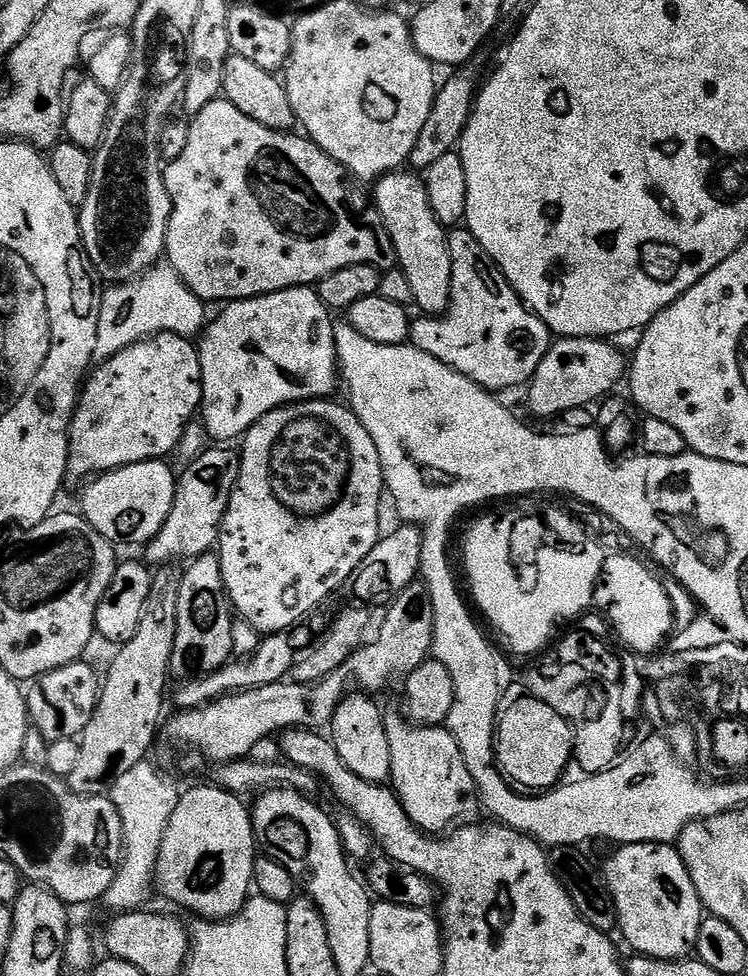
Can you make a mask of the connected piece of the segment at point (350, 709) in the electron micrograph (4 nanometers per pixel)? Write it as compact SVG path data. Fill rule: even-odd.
M350 694L339 704L329 724L330 739L343 764L364 781L387 783L390 779L390 744L387 741L384 712L366 694Z

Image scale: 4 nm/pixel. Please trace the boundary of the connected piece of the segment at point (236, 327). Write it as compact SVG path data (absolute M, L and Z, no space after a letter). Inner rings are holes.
M315 287L287 288L249 300L225 303L220 317L198 340L202 366L202 427L216 442L239 441L263 416L285 404L302 400L323 400L338 388L336 324Z

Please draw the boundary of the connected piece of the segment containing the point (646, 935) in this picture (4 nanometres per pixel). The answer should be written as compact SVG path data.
M622 844L615 851L602 864L602 871L620 919L619 935L624 935L624 940L633 948L633 953L648 956L651 960L683 960L691 957L698 942L702 905L698 890L694 890L690 870L680 857L679 847L672 844Z

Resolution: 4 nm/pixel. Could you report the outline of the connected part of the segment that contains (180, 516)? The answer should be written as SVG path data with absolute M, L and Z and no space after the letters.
M212 446L191 461L192 464L183 473L179 473L174 494L174 506L158 534L146 545L146 560L149 565L191 562L196 557L211 553L220 539L220 526L232 492L236 488L236 479L240 473L240 457L228 446Z

